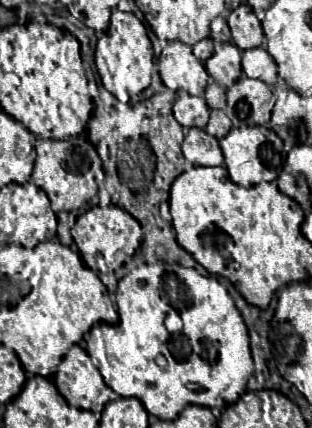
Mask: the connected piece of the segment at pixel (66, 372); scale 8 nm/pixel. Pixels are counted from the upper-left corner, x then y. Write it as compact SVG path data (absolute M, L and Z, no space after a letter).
M72 346L64 354L56 374L56 388L72 408L90 412L100 412L110 398L110 388L80 346Z

